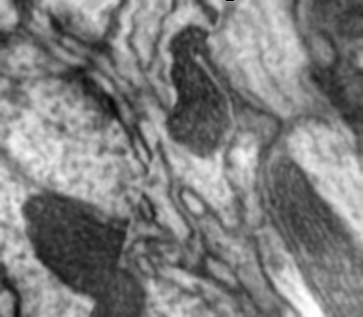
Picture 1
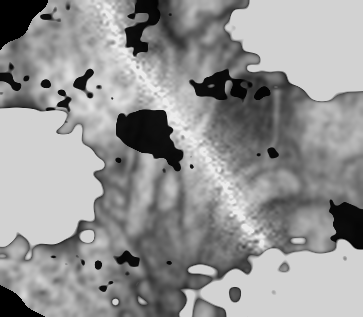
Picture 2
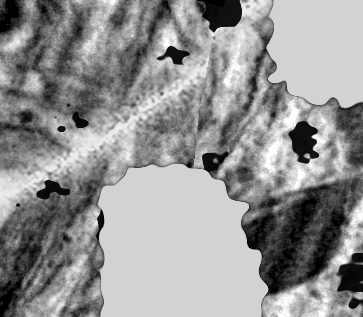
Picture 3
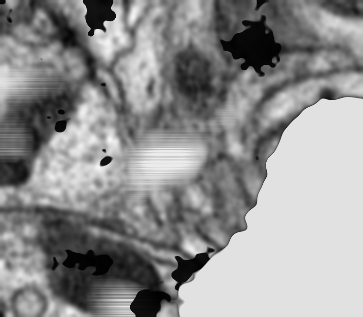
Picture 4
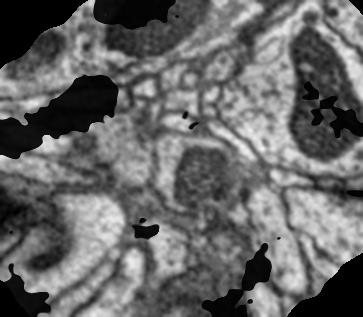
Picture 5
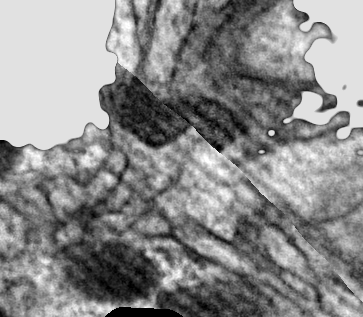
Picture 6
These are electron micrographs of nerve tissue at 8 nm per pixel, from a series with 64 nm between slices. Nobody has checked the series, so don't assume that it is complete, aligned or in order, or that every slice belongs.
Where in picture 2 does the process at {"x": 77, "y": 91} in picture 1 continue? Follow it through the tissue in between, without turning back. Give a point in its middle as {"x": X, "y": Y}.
{"x": 80, "y": 67}

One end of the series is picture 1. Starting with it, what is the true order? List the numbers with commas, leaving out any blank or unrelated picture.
1, 2, 3, 4, 5, 6

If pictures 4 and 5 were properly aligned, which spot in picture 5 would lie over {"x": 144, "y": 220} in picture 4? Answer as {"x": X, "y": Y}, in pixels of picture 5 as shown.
{"x": 172, "y": 88}

